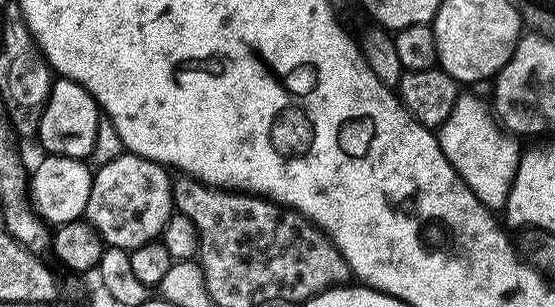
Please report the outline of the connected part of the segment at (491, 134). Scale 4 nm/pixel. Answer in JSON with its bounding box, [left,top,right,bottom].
[438,93,522,213]

